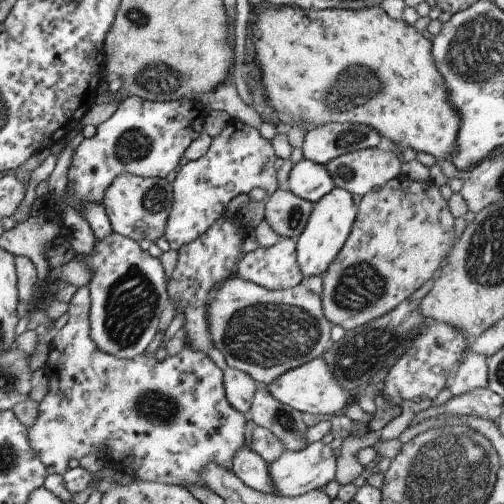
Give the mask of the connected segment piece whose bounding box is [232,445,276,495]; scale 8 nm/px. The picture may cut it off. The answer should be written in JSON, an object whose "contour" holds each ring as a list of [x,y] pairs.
{"contour":[[[245,445],[232,457],[234,476],[250,490],[260,494],[275,495],[272,480],[268,474],[268,465]]]}

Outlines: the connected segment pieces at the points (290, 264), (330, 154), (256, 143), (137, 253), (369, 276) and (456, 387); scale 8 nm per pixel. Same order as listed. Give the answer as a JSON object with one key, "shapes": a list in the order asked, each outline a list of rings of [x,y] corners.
{"shapes":[[[[281,238],[269,247],[243,253],[234,269],[239,279],[271,291],[281,291],[303,282],[296,264],[296,240]]],[[[328,123],[306,132],[301,152],[303,159],[319,165],[349,151],[376,147],[380,137],[371,128],[348,123]]],[[[229,120],[227,127],[222,132],[211,138],[211,144],[207,152],[197,160],[183,161],[175,170],[177,176],[171,183],[172,206],[167,218],[164,238],[169,245],[169,249],[179,251],[183,246],[194,242],[200,238],[209,228],[222,216],[226,203],[239,194],[248,194],[252,188],[264,188],[266,197],[263,202],[271,197],[277,190],[276,172],[273,168],[276,156],[272,150],[269,140],[262,138],[254,128],[245,126],[239,120]]],[[[113,230],[104,240],[96,240],[93,256],[84,258],[74,254],[74,257],[93,270],[93,277],[87,285],[90,299],[90,338],[102,352],[119,359],[129,359],[143,353],[158,330],[159,317],[168,304],[166,280],[158,258],[149,256],[133,240],[116,234]]],[[[400,176],[387,182],[383,187],[380,187],[377,192],[370,191],[366,193],[356,206],[356,216],[352,225],[352,230],[349,232],[348,238],[345,240],[341,251],[334,259],[334,262],[329,264],[325,273],[321,274],[322,290],[319,298],[321,311],[326,322],[331,324],[331,326],[337,325],[344,331],[358,329],[359,326],[363,327],[367,325],[369,322],[380,318],[382,315],[394,310],[399,304],[407,301],[413,292],[433,276],[442,259],[450,252],[452,248],[451,240],[453,239],[454,233],[453,223],[454,218],[451,216],[451,212],[449,212],[447,202],[443,200],[438,188],[435,187],[431,181],[415,182],[415,180],[409,180],[405,176]]],[[[478,353],[465,354],[447,384],[452,396],[487,385],[486,360],[487,358]]]]}

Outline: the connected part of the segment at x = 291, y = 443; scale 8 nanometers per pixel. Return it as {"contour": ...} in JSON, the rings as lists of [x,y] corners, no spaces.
{"contour":[[[257,384],[256,392],[253,394],[250,408],[247,414],[251,422],[259,427],[267,428],[282,444],[286,451],[295,453],[302,451],[307,445],[304,444],[302,435],[306,432],[307,427],[302,422],[302,414],[292,410],[289,406],[284,406],[278,402],[267,391],[263,384]]]}

